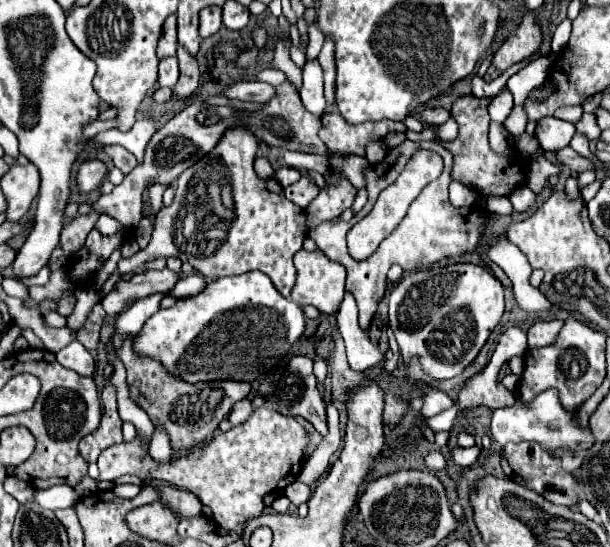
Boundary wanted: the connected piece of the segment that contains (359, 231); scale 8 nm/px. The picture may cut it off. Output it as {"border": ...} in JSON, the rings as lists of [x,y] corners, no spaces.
{"border":[[[431,150],[415,152],[415,156],[411,156],[407,166],[399,174],[399,178],[379,194],[373,210],[349,230],[347,248],[349,248],[351,256],[355,260],[363,260],[363,258],[371,256],[371,252],[375,252],[375,248],[399,226],[399,222],[407,214],[409,204],[419,196],[419,192],[425,188],[425,184],[429,184],[431,180],[439,178],[441,172],[443,172],[443,158],[437,152],[431,152]]]}

